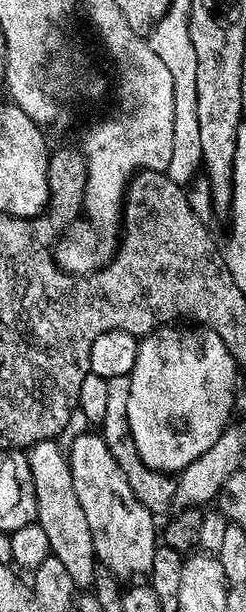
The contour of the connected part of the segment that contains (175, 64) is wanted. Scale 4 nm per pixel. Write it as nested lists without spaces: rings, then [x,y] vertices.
[[[162,16],[149,32],[148,40],[155,55],[165,64],[174,82],[174,136],[173,156],[165,174],[180,186],[187,186],[192,177],[197,175],[201,168],[201,141],[199,140],[199,126],[197,113],[197,82],[195,70],[194,45],[191,44],[189,25],[168,27],[168,19]]]

